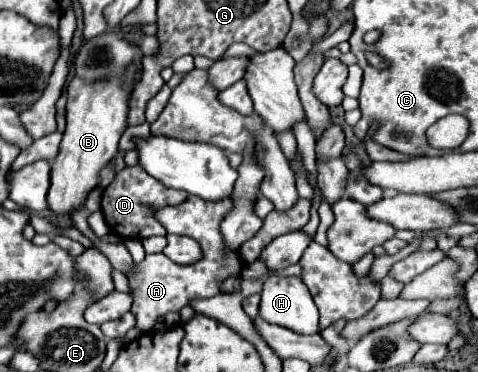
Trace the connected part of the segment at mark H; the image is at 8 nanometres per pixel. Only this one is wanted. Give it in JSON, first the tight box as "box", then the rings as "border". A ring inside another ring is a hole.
{"box":[259,278,317,334],"border":[[[269,278],[261,292],[259,316],[297,334],[317,332],[317,306],[301,278]]]}

